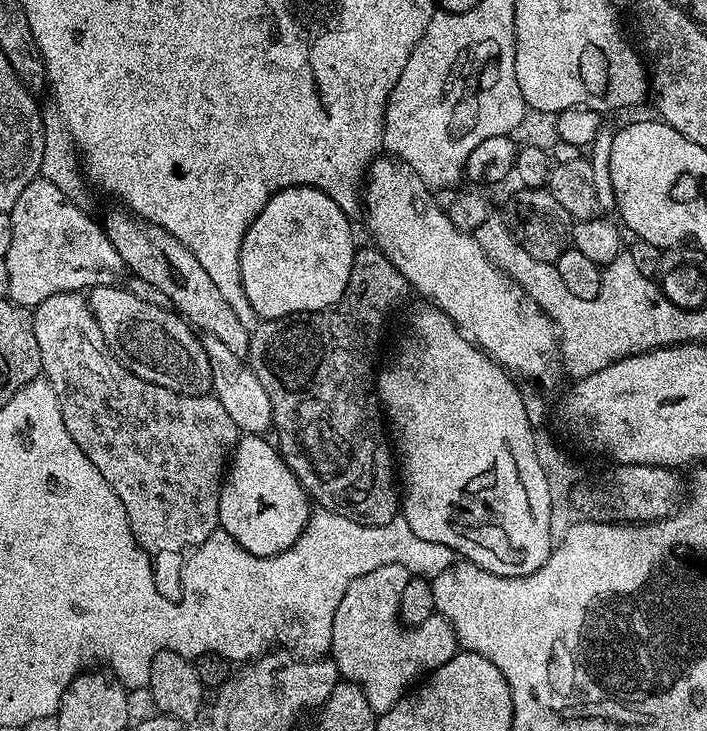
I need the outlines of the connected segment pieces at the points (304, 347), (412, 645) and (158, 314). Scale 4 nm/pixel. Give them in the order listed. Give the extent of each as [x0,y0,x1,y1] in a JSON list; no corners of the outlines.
[[247,246,406,524],[331,564,458,714],[87,286,213,396]]

